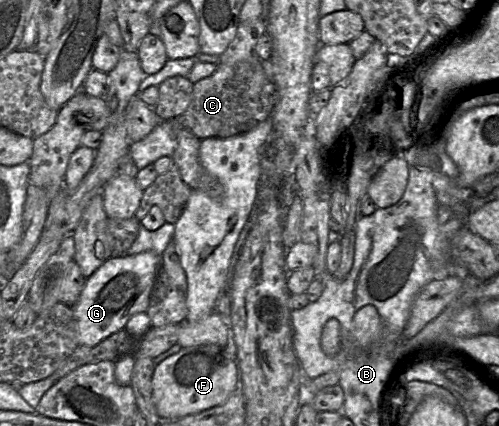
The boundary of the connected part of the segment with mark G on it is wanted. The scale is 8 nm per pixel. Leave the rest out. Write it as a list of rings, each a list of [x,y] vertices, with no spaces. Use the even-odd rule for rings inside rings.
[[[152,251],[136,255],[126,255],[108,259],[89,278],[72,308],[76,321],[77,341],[79,346],[94,347],[105,338],[125,328],[128,320],[138,313],[146,312],[149,306],[150,294],[158,270],[161,267],[161,256]]]

